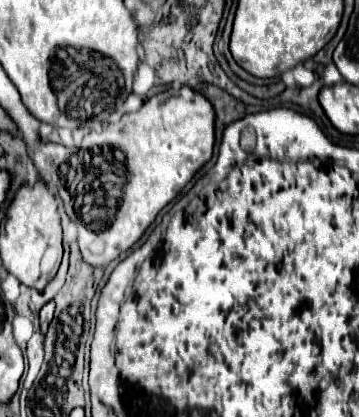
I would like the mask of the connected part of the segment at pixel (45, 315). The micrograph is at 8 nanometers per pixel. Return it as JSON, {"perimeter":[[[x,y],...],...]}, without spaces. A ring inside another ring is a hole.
{"perimeter":[[[48,302],[40,310],[40,330],[42,330],[42,334],[46,334],[48,324],[52,322],[52,318],[54,318],[54,302]]]}

